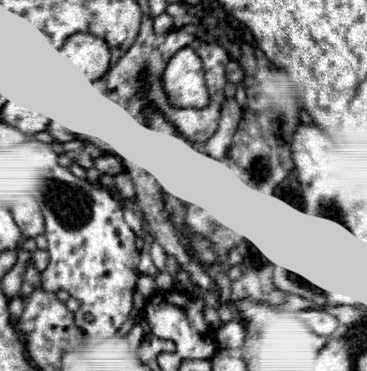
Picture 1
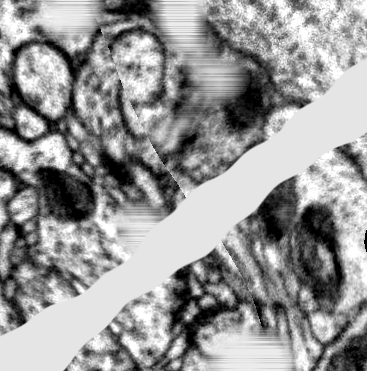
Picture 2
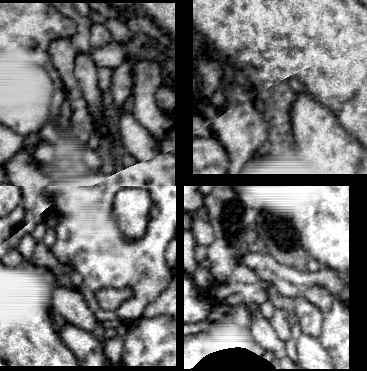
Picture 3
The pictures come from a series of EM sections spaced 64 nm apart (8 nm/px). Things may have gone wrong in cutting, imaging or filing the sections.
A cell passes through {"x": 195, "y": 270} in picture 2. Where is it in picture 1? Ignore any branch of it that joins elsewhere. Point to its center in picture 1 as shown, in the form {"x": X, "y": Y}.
{"x": 159, "y": 256}

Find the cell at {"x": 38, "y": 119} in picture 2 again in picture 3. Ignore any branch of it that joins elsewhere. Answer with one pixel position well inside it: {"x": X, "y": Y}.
{"x": 2, "y": 143}

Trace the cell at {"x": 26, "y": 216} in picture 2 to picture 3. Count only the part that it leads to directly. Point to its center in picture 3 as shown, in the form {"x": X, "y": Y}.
{"x": 5, "y": 196}

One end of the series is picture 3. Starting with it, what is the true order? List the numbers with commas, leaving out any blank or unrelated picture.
3, 1, 2

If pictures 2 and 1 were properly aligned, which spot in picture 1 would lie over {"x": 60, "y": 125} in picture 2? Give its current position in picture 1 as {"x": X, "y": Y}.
{"x": 41, "y": 135}

